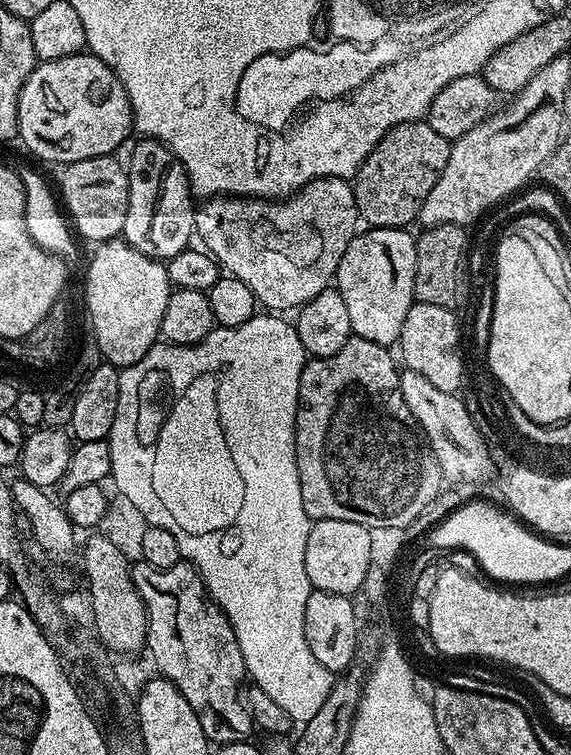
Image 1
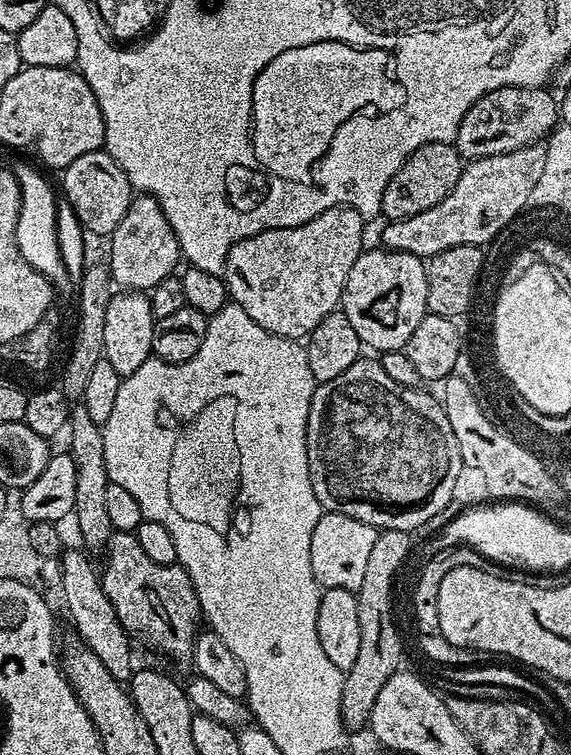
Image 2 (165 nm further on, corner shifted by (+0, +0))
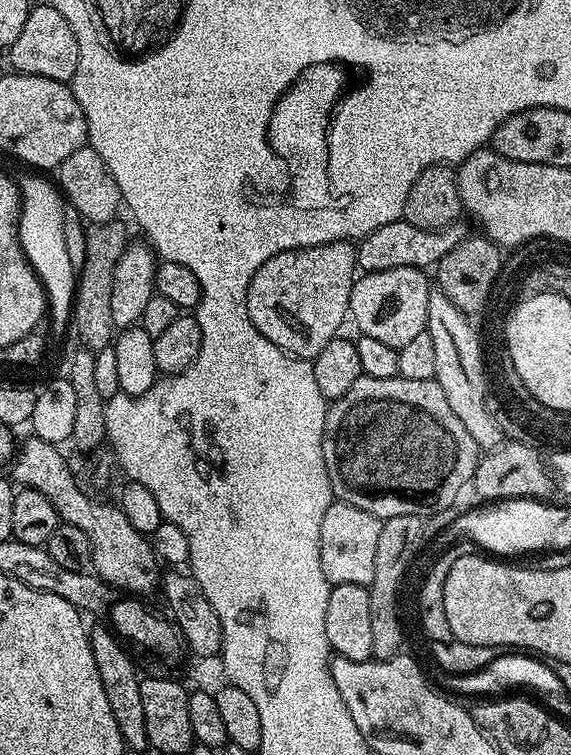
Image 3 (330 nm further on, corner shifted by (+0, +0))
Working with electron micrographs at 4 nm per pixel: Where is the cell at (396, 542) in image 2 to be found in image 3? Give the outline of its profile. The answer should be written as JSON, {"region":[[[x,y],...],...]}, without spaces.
{"region":[[[402,514],[398,518],[383,521],[378,534],[378,551],[374,554],[374,582],[367,589],[370,594],[370,630],[374,633],[373,657],[378,660],[388,660],[393,649],[399,644],[399,629],[396,625],[393,611],[393,592],[396,581],[400,578],[404,563],[413,563],[412,551],[420,542],[424,532],[425,521],[418,516]]]}

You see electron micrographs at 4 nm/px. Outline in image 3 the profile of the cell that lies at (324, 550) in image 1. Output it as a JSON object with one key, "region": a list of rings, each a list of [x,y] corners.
{"region":[[[334,502],[323,515],[321,526],[321,564],[331,585],[353,584],[367,588],[374,582],[374,554],[378,551],[381,520],[358,506]]]}

